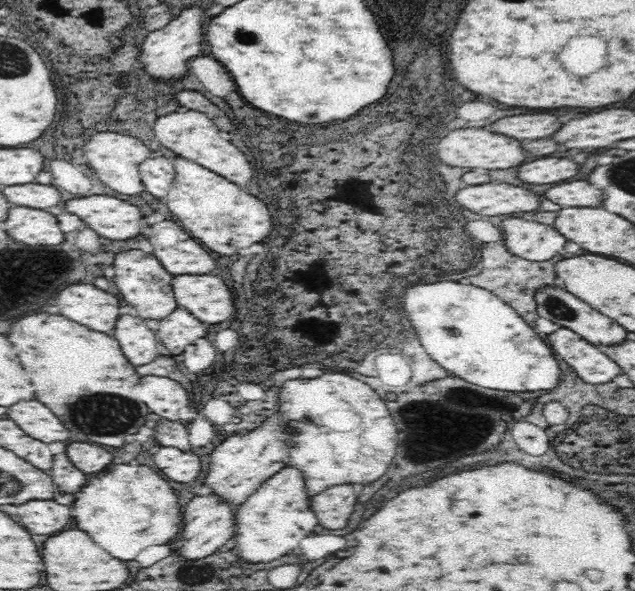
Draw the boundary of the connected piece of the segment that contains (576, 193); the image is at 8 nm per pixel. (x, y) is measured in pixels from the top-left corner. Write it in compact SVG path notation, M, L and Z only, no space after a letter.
M589 181L559 183L545 193L545 203L565 207L601 207L605 191L593 187Z

